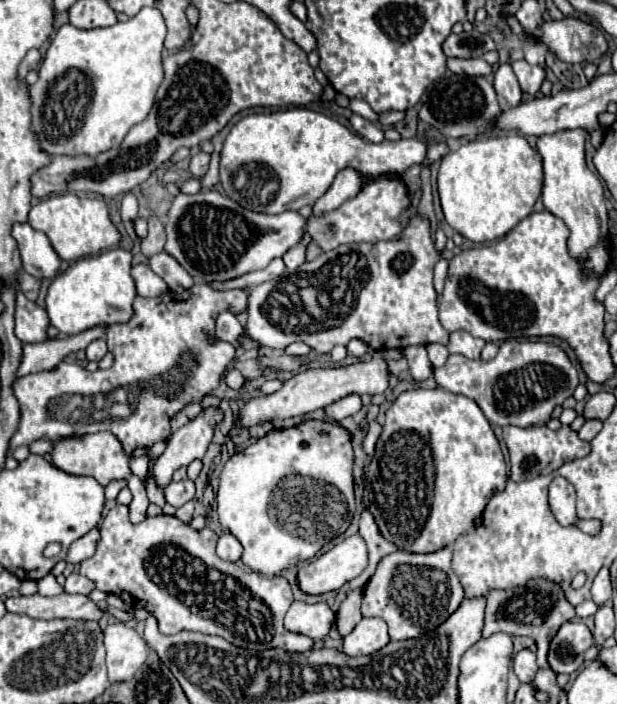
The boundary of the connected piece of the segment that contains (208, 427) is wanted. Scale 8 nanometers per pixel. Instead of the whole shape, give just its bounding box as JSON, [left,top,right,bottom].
[150,408,220,488]

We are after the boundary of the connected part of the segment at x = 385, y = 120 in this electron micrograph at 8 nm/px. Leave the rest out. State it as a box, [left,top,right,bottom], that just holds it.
[380,110,406,126]

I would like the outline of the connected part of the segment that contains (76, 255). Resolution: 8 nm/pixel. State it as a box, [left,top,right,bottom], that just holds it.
[28,194,120,262]

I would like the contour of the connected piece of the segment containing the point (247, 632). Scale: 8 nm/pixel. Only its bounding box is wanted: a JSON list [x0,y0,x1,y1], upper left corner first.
[80,504,314,652]

